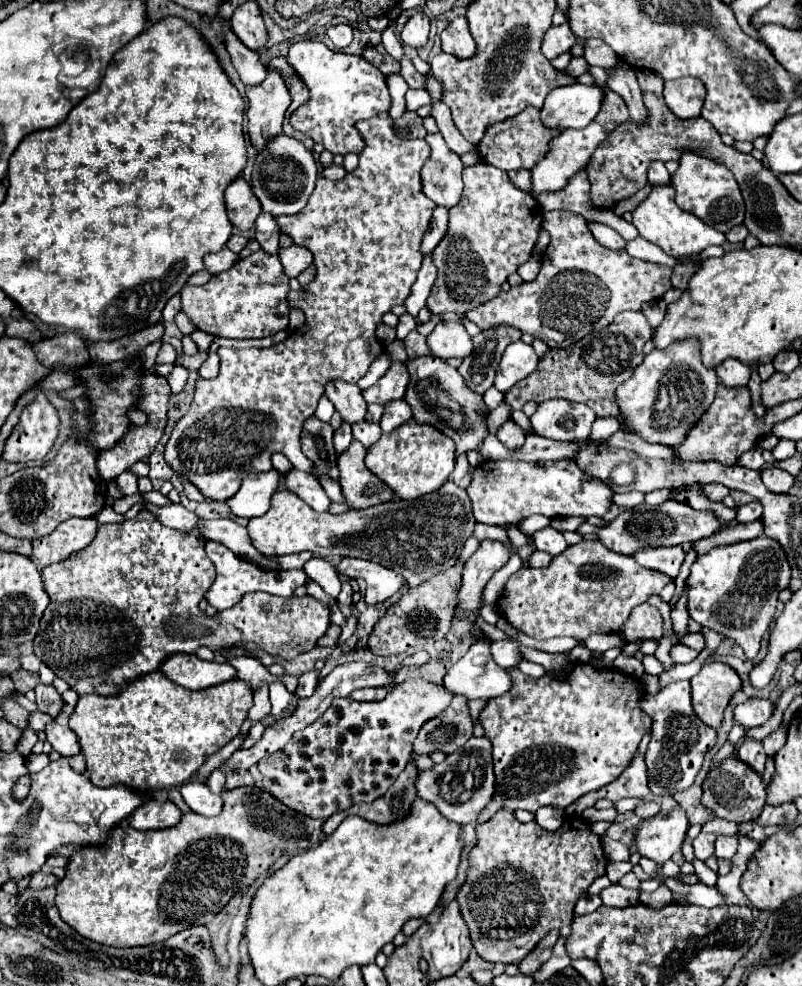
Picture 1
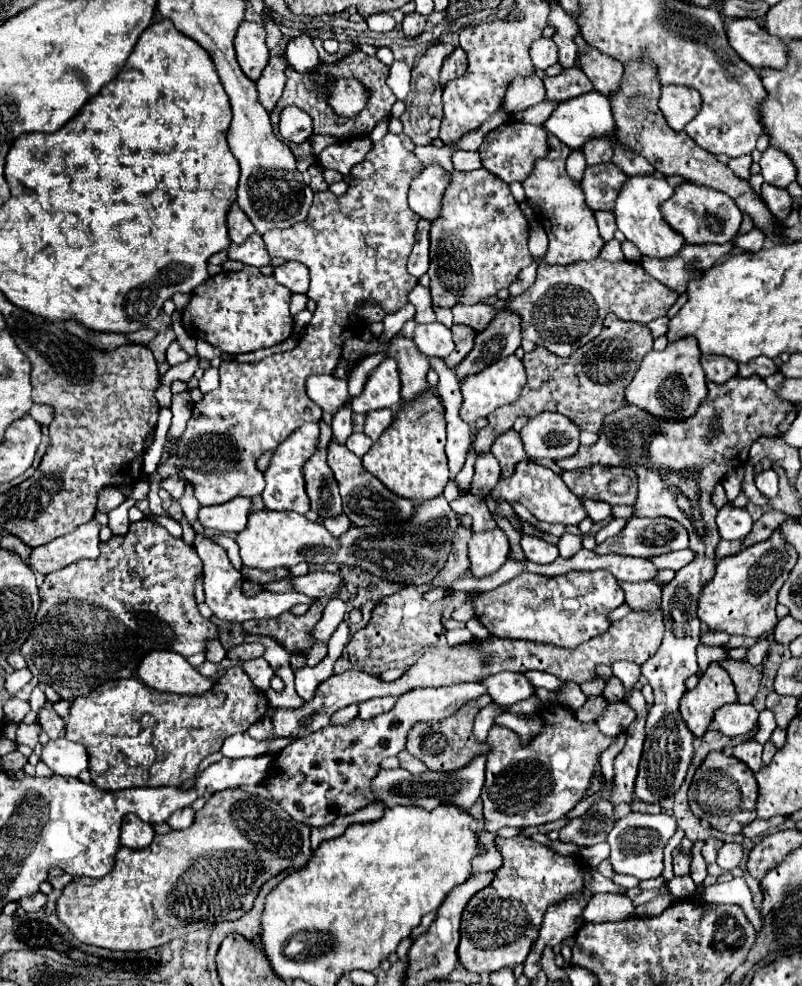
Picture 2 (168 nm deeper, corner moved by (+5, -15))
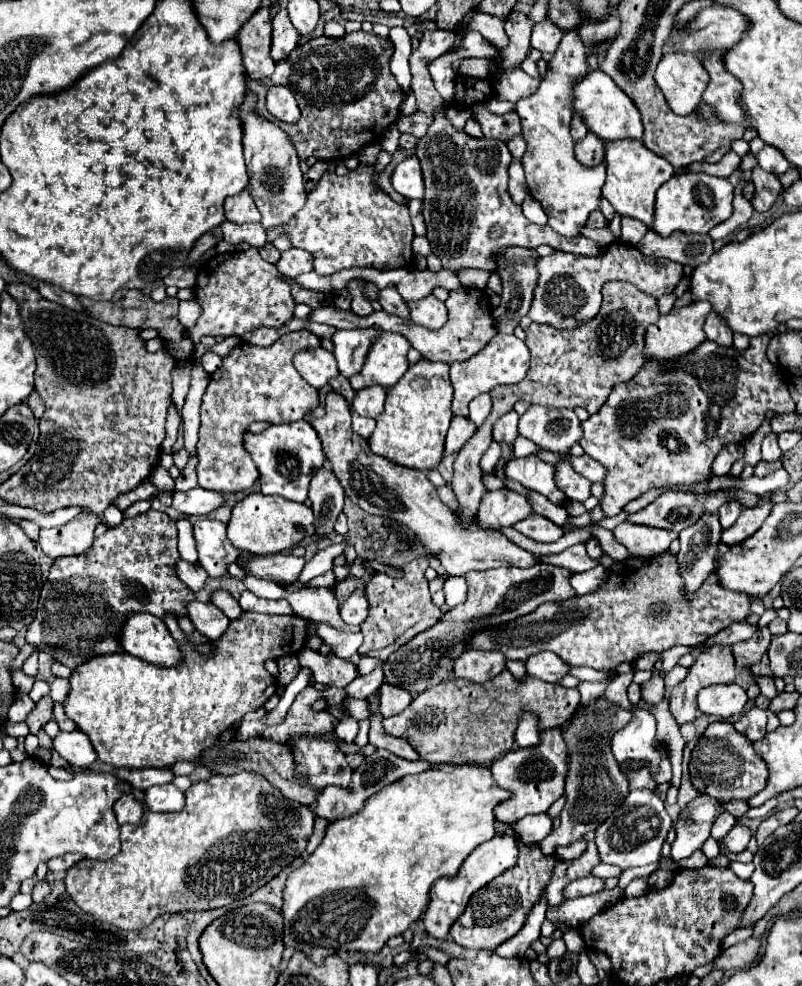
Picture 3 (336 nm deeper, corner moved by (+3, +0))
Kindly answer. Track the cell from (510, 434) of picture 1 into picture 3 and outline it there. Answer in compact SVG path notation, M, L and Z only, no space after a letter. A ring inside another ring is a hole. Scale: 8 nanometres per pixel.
M515 411L505 413L493 427L493 439L497 443L507 443L511 447L519 435L517 433L517 421L519 421L519 415Z

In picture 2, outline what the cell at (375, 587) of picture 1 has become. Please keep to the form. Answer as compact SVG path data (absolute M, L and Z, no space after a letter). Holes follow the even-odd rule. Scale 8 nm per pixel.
M313 570L305 576L293 576L291 580L295 580L295 588L293 588L295 592L307 594L311 598L323 598L323 596L329 596L337 590L341 576Z

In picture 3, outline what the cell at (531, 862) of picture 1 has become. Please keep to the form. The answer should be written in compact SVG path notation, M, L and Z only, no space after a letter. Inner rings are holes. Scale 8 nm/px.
M517 835L515 839L517 839L517 849L519 849L517 865L513 869L507 869L493 881L489 881L477 893L473 893L473 897L467 903L467 909L463 911L459 921L453 923L451 933L449 933L457 945L467 947L467 949L477 949L477 951L479 949L495 951L501 943L515 937L523 929L533 905L539 901L541 893L545 891L555 865L563 861L555 853L545 855L539 843L531 843L531 845L523 843L521 837Z

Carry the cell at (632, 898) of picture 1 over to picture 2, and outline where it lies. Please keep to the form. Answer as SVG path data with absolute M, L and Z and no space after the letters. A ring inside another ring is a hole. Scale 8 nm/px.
M593 894L581 912L585 922L615 922L635 916L635 906L621 894Z

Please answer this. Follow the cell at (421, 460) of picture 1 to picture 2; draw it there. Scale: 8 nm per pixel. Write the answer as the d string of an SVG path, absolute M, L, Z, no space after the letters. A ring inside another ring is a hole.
M419 396L415 404L407 404L395 414L395 420L383 436L363 456L363 466L375 474L391 492L417 502L443 494L449 482L445 458L445 408L439 396Z

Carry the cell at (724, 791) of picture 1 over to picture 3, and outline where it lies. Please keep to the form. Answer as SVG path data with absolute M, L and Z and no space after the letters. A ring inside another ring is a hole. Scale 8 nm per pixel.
M711 723L691 753L689 763L691 783L699 793L705 793L721 805L733 799L749 801L767 783L767 765L755 753L753 743L733 729L729 723Z

